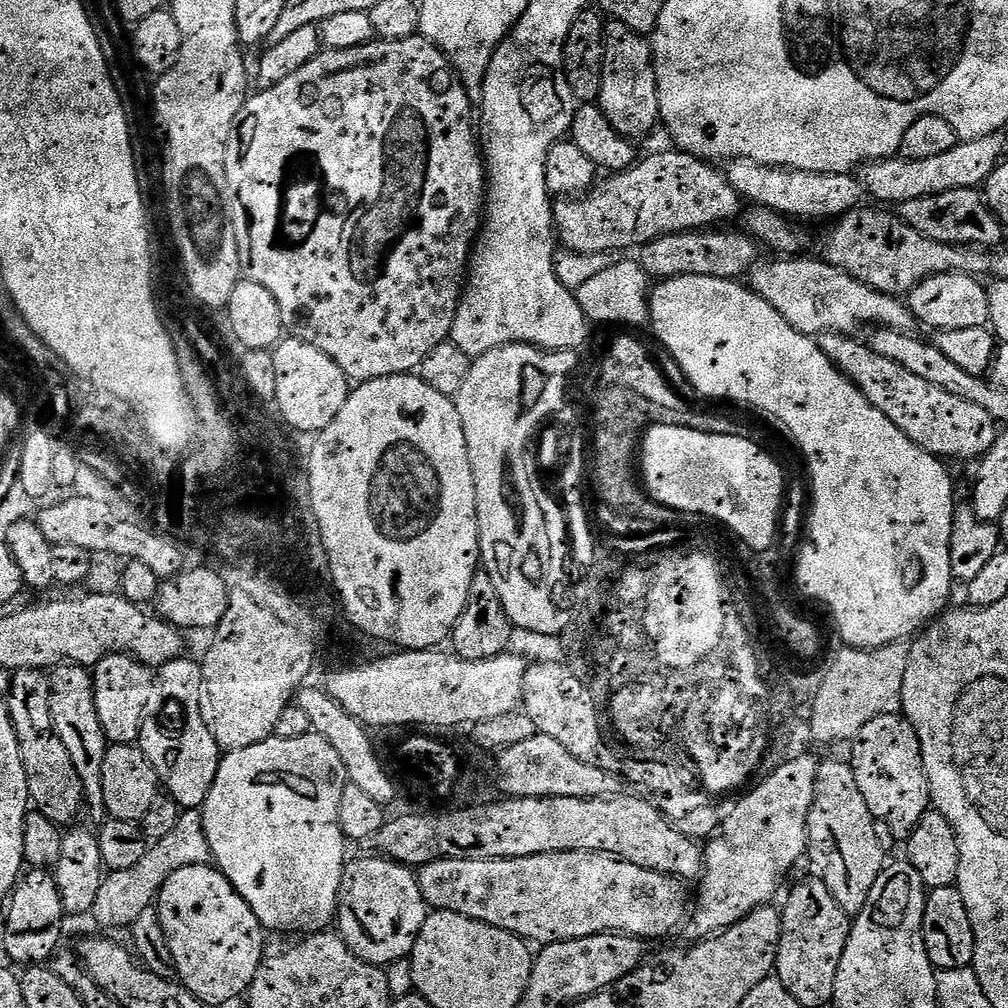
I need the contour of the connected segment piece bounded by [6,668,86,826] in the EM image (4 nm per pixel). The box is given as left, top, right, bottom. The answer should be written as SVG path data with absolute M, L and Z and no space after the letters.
M17 668L10 676L6 703L18 734L22 758L28 775L28 794L35 811L59 826L68 826L86 804L84 783L62 742L52 727L52 686L38 668Z

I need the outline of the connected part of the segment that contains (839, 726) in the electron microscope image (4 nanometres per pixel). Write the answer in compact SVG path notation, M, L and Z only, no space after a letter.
M900 641L894 644L888 644L884 648L849 648L847 646L841 647L841 652L835 655L837 661L836 669L833 669L832 676L829 677L828 684L825 684L824 690L821 693L821 704L816 706L815 729L816 736L821 740L832 740L836 737L849 736L854 731L862 730L862 726L866 726L866 722L874 722L874 718L879 716L894 716L903 709L901 700L902 688L905 685L906 669L909 666L910 654L912 653L911 645L907 641Z

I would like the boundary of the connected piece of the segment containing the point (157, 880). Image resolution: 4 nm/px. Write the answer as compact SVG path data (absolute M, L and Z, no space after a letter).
M181 811L177 825L166 838L155 841L146 854L142 854L142 862L130 866L130 870L109 871L102 882L102 890L98 890L98 899L94 902L90 916L104 928L127 929L136 923L143 912L157 903L162 886L174 870L182 870L186 866L212 864L210 842L206 838L204 818L199 811Z

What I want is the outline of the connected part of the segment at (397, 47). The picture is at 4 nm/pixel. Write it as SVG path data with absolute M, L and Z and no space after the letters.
M417 34L405 40L381 40L377 39L370 44L363 44L350 50L324 50L319 56L315 56L302 70L290 74L290 78L282 78L282 82L265 87L264 92L249 95L244 102L242 119L238 124L238 140L240 136L240 161L235 161L231 169L232 190L236 194L236 210L238 215L238 238L242 242L243 251L246 253L246 276L247 279L258 282L274 294L278 302L278 308L282 310L282 320L285 329L295 339L306 342L310 346L318 346L322 354L334 358L338 366L344 371L344 375L352 382L363 382L366 380L377 380L387 376L402 376L412 374L419 369L420 364L434 350L434 346L445 343L451 337L452 327L456 311L460 305L466 287L466 273L470 267L470 257L473 247L482 231L482 217L486 212L486 161L482 155L481 145L478 143L478 132L472 129L472 100L467 88L460 83L453 67L448 63L447 56L438 45L425 40Z

